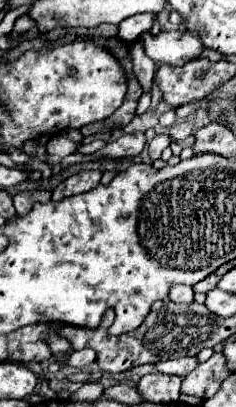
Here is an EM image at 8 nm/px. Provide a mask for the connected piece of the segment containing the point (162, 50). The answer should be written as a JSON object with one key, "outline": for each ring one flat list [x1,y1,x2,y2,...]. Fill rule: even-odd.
{"outline":[[175,30,175,32,161,32,157,36,145,34,145,54,153,62,165,62,171,66,183,66,191,58,197,58,203,44,195,32,187,30]]}

